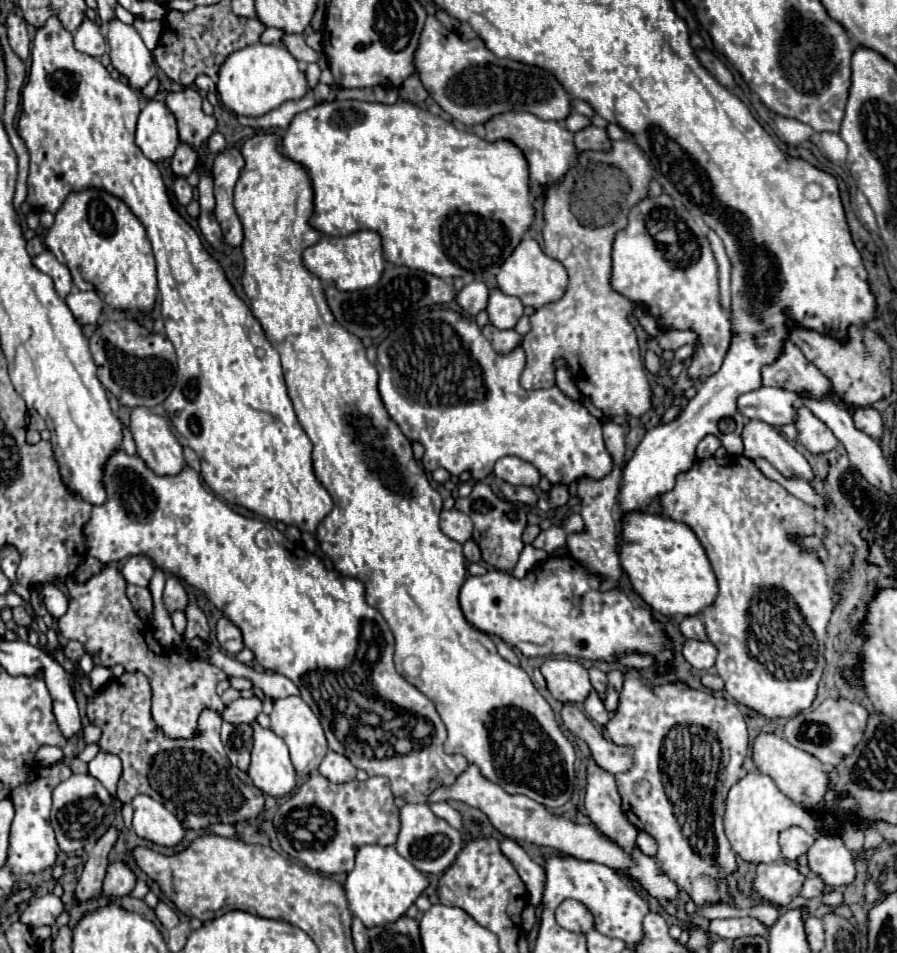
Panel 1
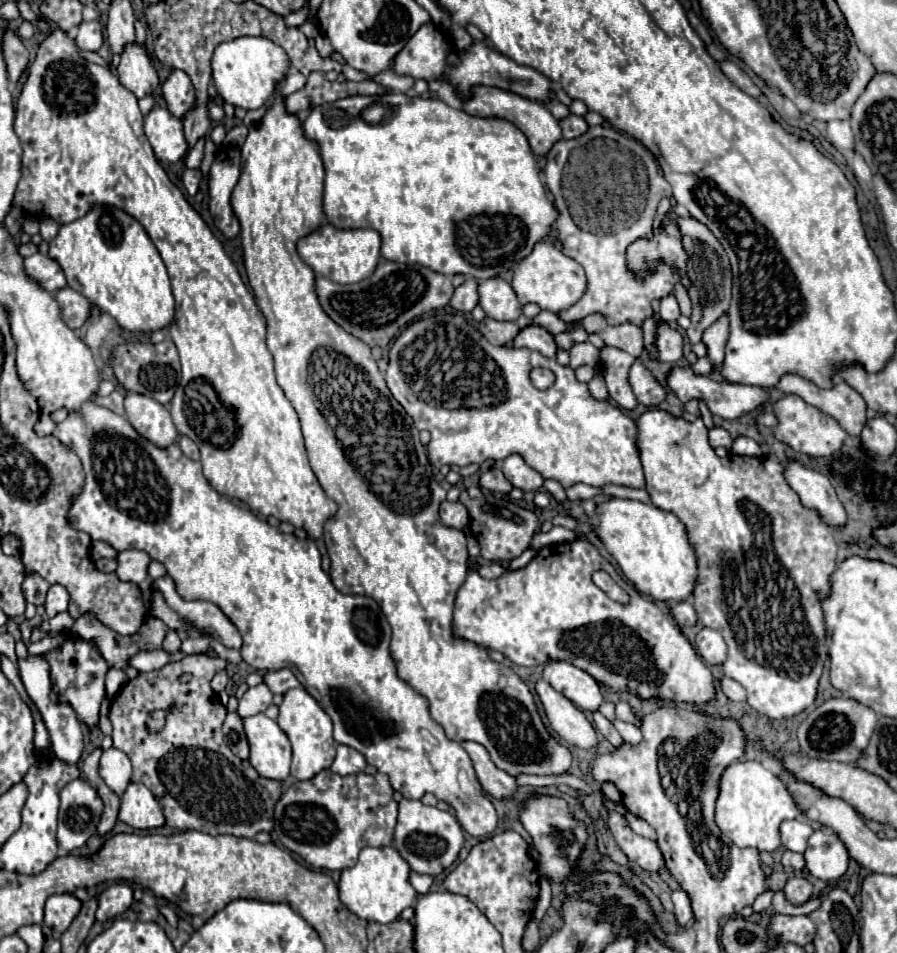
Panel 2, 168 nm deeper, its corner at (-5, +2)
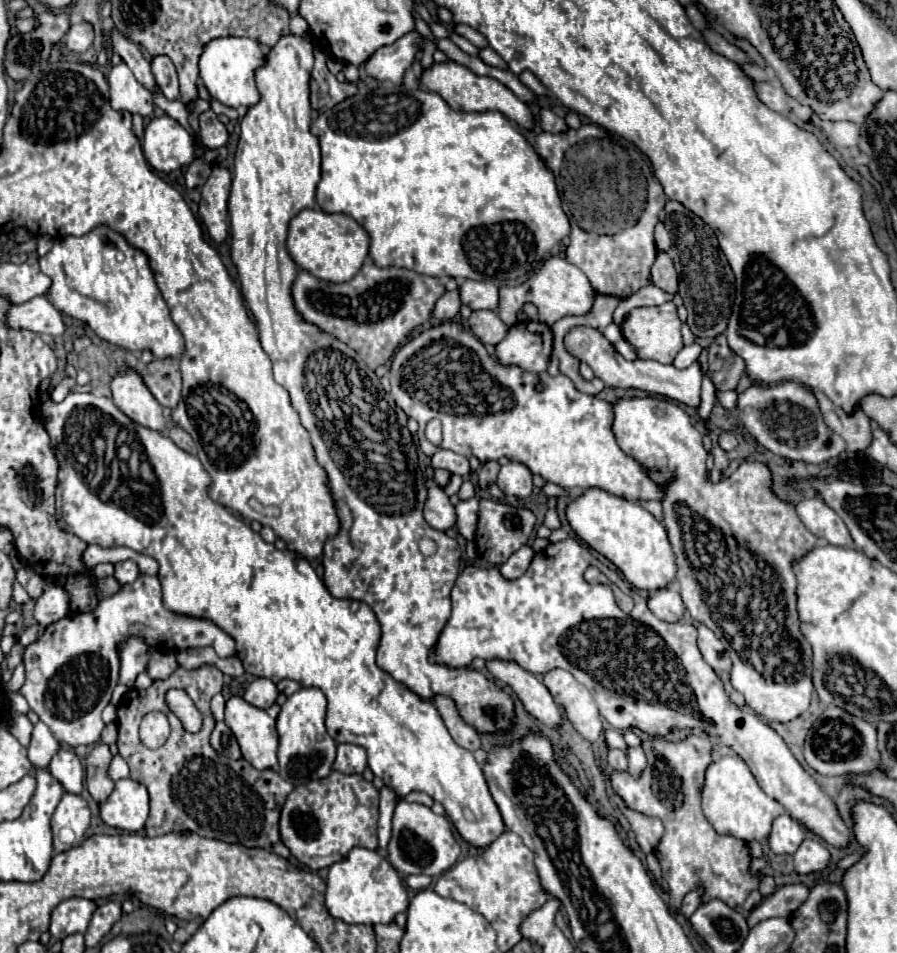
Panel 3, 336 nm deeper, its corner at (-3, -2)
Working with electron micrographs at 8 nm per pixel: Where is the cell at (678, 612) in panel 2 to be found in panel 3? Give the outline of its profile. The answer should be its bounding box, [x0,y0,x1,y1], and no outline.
[648,587,684,621]

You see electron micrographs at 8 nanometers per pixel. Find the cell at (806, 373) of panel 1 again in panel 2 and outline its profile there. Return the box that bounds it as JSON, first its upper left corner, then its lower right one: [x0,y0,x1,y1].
[776,373,866,435]

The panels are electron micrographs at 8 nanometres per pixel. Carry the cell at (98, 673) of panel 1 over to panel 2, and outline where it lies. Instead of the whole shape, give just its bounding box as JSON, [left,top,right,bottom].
[106,667,128,699]

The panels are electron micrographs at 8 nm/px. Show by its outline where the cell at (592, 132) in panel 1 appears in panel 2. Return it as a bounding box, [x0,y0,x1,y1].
[560,115,588,139]

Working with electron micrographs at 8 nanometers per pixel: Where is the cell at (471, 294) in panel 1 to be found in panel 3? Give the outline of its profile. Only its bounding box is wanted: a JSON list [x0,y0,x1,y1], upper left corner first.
[432,291,460,321]

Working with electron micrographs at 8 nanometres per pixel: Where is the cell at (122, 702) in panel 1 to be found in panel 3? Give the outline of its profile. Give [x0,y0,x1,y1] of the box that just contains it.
[118,665,294,849]

